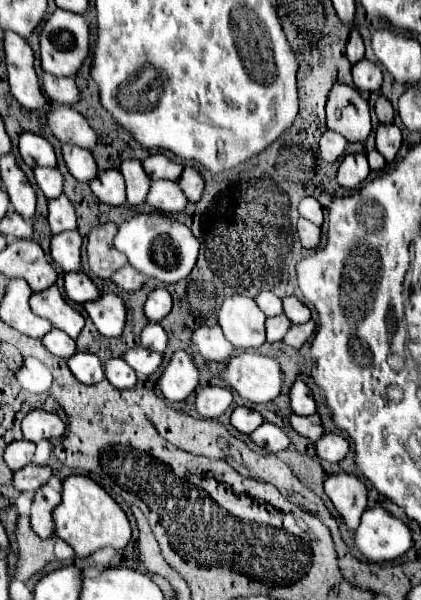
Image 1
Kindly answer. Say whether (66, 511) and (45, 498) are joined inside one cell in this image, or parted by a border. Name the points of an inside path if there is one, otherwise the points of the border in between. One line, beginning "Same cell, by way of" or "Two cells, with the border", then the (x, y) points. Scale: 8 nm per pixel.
Two cells, with the border (55, 538), (55, 527), (52, 513), (54, 512), (54, 509), (61, 503), (61, 492)

